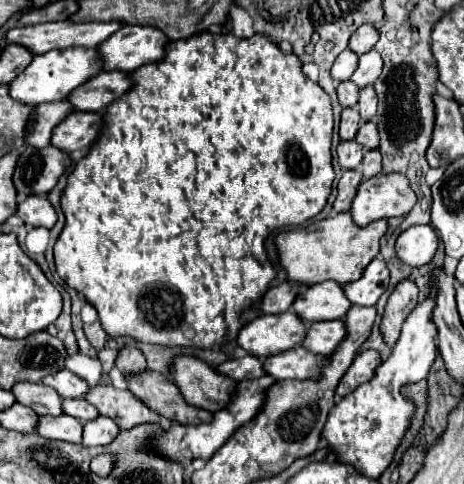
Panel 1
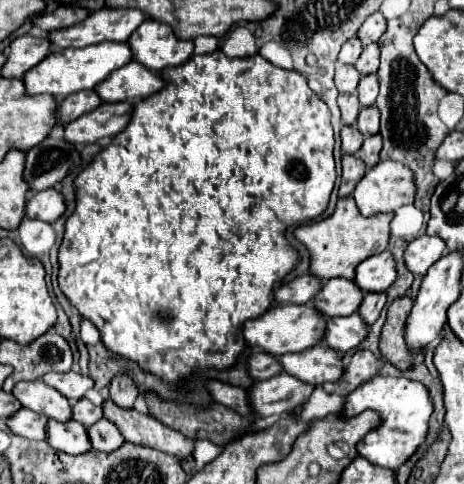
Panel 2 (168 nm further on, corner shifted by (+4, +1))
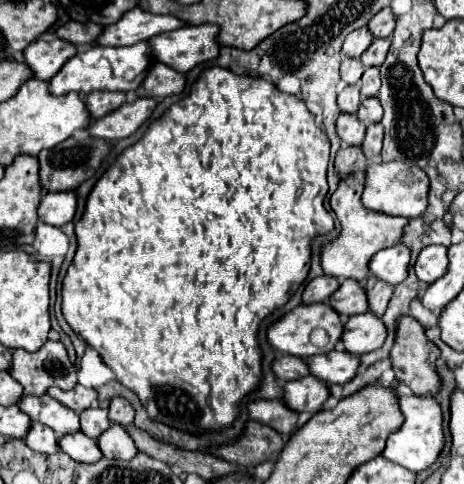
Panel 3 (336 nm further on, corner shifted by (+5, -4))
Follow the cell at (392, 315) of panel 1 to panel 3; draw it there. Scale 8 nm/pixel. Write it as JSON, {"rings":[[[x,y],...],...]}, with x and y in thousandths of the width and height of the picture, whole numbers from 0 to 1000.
{"rings":[[[862,659],[862,676],[853,684],[853,709],[841,725],[845,762],[853,783],[888,804],[897,816],[940,816],[948,808],[948,775],[940,767],[940,742],[948,738],[948,721],[918,696],[914,676],[897,659]]]}

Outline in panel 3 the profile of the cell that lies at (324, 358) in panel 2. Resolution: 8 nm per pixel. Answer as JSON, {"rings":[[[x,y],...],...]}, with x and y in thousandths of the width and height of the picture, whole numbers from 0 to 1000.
{"rings":[[[711,725],[707,733],[677,733],[659,742],[668,771],[685,783],[703,783],[703,791],[750,791],[776,754],[776,738],[754,733],[750,725]]]}

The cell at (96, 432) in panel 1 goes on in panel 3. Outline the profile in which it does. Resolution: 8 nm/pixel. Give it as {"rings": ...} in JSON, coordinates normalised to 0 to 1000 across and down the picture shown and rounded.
{"rings":[[[237,878],[237,886],[228,886],[216,903],[211,903],[211,919],[216,932],[233,944],[233,948],[284,948],[297,936],[293,915],[284,911],[284,903],[276,899],[276,890],[267,890],[272,882],[259,878]]]}

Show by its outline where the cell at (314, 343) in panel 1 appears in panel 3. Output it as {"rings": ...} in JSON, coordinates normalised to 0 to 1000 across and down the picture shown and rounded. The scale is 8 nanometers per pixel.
{"rings":[[[802,643],[780,647],[780,651],[759,651],[746,663],[737,709],[750,729],[759,733],[784,733],[797,729],[815,717],[823,717],[836,684],[828,663],[806,651]]]}

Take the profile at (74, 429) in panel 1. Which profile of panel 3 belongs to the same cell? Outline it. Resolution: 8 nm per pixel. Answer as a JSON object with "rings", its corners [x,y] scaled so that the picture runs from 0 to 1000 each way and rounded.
{"rings":[[[177,890],[138,899],[129,907],[129,928],[168,957],[207,957],[220,948],[220,932],[216,932],[211,915],[194,903],[185,903]]]}

